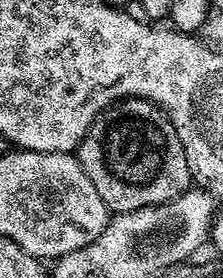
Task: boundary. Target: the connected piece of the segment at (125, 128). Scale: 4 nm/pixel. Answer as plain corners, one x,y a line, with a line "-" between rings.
122,99
108,107
91,124
75,154
113,213
166,203
191,187
183,141
164,111
147,99

